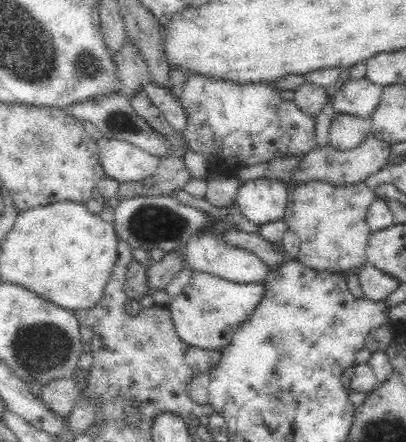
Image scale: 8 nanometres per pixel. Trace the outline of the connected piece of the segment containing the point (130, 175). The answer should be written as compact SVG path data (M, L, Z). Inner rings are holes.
M102 136L97 148L104 173L119 183L143 180L158 167L158 157L123 140Z

